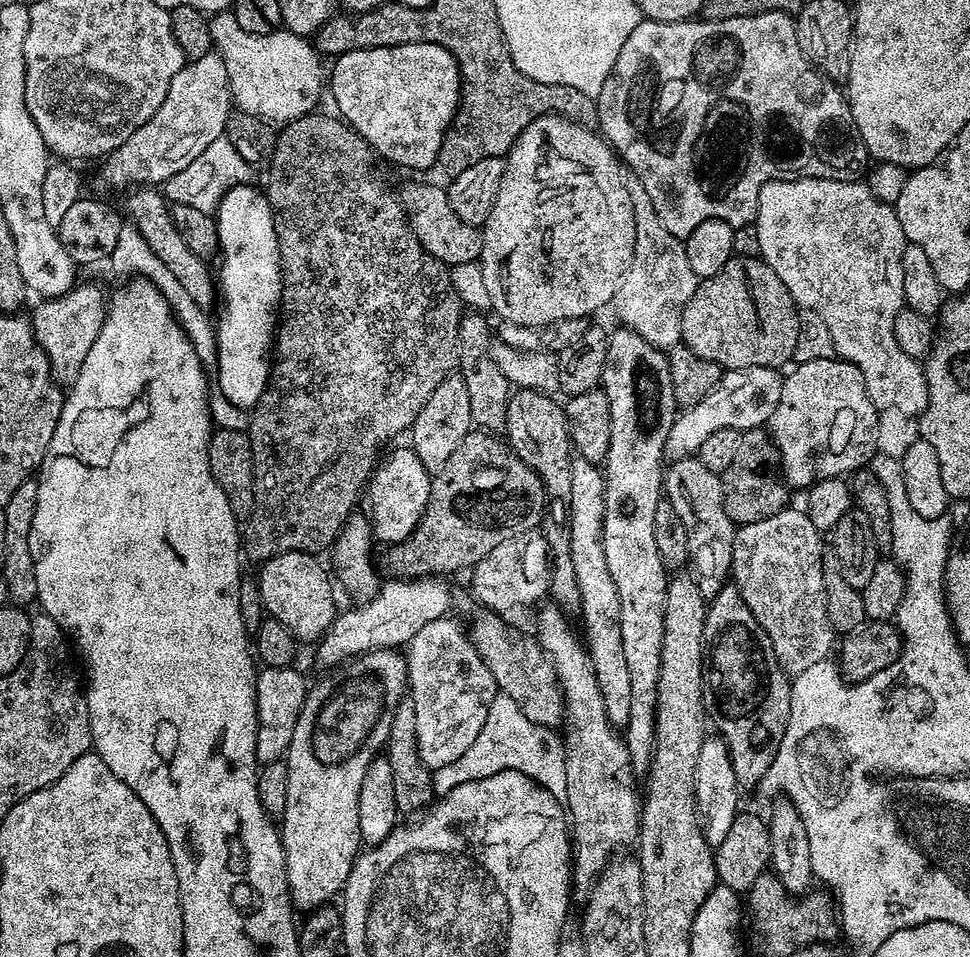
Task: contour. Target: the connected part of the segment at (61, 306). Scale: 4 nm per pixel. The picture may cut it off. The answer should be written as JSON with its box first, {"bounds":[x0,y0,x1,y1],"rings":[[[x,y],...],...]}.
{"bounds":[30,282,106,386],"rings":[[[80,282],[60,296],[50,296],[39,302],[41,304],[30,315],[32,333],[50,362],[53,380],[61,386],[71,386],[78,374],[82,374],[82,362],[86,362],[86,354],[90,354],[90,346],[94,346],[104,325],[106,292],[104,296],[98,285]]]}

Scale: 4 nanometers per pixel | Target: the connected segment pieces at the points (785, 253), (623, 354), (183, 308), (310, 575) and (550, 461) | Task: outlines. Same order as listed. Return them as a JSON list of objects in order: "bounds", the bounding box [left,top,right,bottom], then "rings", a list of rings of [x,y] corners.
[{"bounds":[756,176,928,418],"rings":[[[797,176],[771,180],[760,187],[756,218],[760,256],[782,278],[786,290],[800,308],[809,308],[826,322],[834,338],[836,356],[849,360],[862,370],[866,394],[876,409],[893,407],[913,418],[919,417],[928,404],[928,387],[921,361],[906,354],[896,341],[896,316],[905,307],[902,286],[902,254],[908,240],[898,222],[895,207],[880,200],[859,179],[827,180]]]},{"bounds":[600,327,678,774],"rings":[[[617,327],[617,332],[614,331],[609,335],[608,338],[608,349],[606,350],[606,366],[602,370],[602,378],[600,383],[608,399],[608,405],[610,406],[610,450],[608,451],[608,457],[604,459],[602,465],[602,471],[604,473],[604,549],[606,550],[606,566],[610,566],[610,575],[614,577],[614,586],[618,586],[618,598],[620,599],[620,625],[622,626],[622,651],[626,653],[626,667],[630,669],[630,718],[628,719],[628,725],[622,730],[622,739],[625,746],[628,748],[628,753],[632,759],[632,770],[637,774],[647,773],[651,762],[652,752],[656,749],[656,691],[658,690],[658,678],[660,677],[660,667],[662,666],[662,634],[664,633],[664,611],[666,610],[666,590],[668,589],[668,582],[670,579],[670,573],[668,569],[662,566],[662,558],[658,558],[658,546],[654,543],[654,510],[658,510],[658,502],[662,498],[662,481],[666,475],[664,459],[664,447],[666,446],[666,436],[670,432],[671,424],[675,422],[678,415],[678,405],[674,398],[674,386],[670,382],[670,370],[668,369],[668,357],[661,349],[650,346],[650,342],[646,342],[646,338],[642,338],[638,334],[634,334],[626,327]]]},{"bounds":[110,222,220,373],"rings":[[[128,222],[121,227],[118,234],[118,246],[114,246],[110,257],[111,264],[116,272],[132,272],[128,274],[143,276],[155,284],[156,288],[167,297],[168,304],[171,305],[181,328],[187,332],[189,340],[196,345],[196,353],[205,373],[215,373],[220,363],[220,354],[216,351],[216,330],[213,321],[208,321],[208,316],[204,313],[207,311],[201,305],[196,304],[194,298],[190,298],[190,294],[186,294],[182,282],[178,282],[178,278],[174,278],[174,274],[170,270],[166,270],[166,262],[162,262],[162,258],[158,258],[158,254],[154,254],[154,250],[150,248],[135,223]]]},{"bounds":[258,552,338,641],"rings":[[[287,552],[263,561],[258,581],[265,613],[282,622],[292,631],[297,641],[319,641],[338,615],[336,600],[332,597],[334,580],[329,569],[319,564],[310,552]]]},{"bounds":[502,388,574,498],"rings":[[[516,388],[508,398],[506,422],[502,432],[513,454],[540,476],[543,491],[548,496],[550,494],[566,498],[570,494],[574,449],[572,440],[568,437],[568,420],[564,417],[561,401],[552,399],[556,398],[547,392],[535,392],[533,388]]]}]

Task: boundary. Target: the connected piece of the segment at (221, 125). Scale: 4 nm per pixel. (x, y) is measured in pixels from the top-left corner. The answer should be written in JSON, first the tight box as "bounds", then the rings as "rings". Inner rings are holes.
{"bounds":[104,51,233,188],"rings":[[[215,51],[185,63],[158,110],[128,141],[109,152],[104,164],[104,176],[116,188],[132,186],[160,186],[174,174],[186,170],[210,142],[225,135],[228,118],[233,111],[232,91],[228,85],[228,71],[224,60]]]}

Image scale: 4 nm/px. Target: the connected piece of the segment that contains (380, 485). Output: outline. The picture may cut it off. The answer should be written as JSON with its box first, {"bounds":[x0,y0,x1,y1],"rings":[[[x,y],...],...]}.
{"bounds":[370,447,432,545],"rings":[[[411,447],[396,448],[388,456],[388,461],[381,463],[379,468],[370,480],[370,492],[372,488],[372,514],[370,513],[370,523],[372,535],[377,541],[385,540],[385,545],[394,545],[410,539],[412,532],[418,526],[420,519],[427,510],[427,498],[430,494],[432,476],[422,466],[418,454],[412,451]]]}

